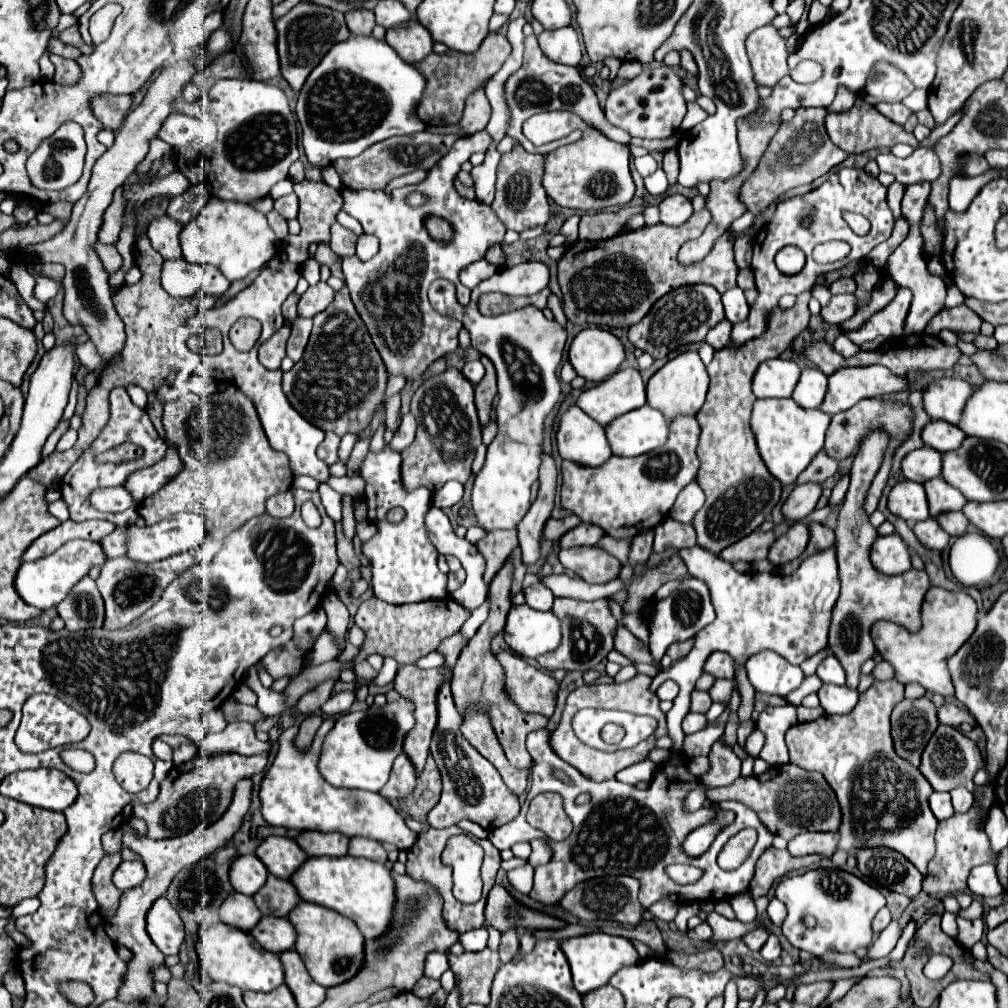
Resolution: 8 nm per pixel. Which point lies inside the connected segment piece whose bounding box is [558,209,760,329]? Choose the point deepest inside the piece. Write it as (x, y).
(614, 283)

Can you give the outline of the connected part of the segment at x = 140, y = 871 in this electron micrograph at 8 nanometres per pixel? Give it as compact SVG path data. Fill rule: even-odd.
M138 859L136 861L122 861L114 873L114 885L120 891L140 885L144 879L146 879L146 869L144 869L142 861L138 861Z

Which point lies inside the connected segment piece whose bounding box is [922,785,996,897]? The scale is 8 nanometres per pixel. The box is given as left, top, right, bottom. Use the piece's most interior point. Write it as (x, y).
(961, 843)

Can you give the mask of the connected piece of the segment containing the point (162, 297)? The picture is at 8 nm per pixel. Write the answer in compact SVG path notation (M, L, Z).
M140 235L140 239L136 241L136 251L134 251L134 259L136 265L142 271L142 281L136 285L124 285L118 289L118 293L114 293L114 307L116 313L120 315L120 319L126 325L126 343L122 347L122 351L118 353L118 357L106 367L106 371L100 375L98 385L88 393L86 399L86 409L82 415L82 427L78 431L78 441L72 449L60 453L54 451L52 455L44 457L34 469L30 469L30 473L26 473L26 477L30 477L32 481L40 483L46 489L56 489L60 485L62 475L72 467L72 463L90 447L90 443L98 437L98 433L104 429L108 417L110 417L110 407L108 407L108 395L114 387L128 387L130 383L136 383L140 387L144 387L146 391L156 391L162 385L170 383L170 373L174 369L174 331L176 327L192 317L198 309L200 299L198 297L188 297L188 299L176 299L170 297L162 285L160 285L160 273L162 273L162 265L164 259L152 249L150 241L146 235Z

